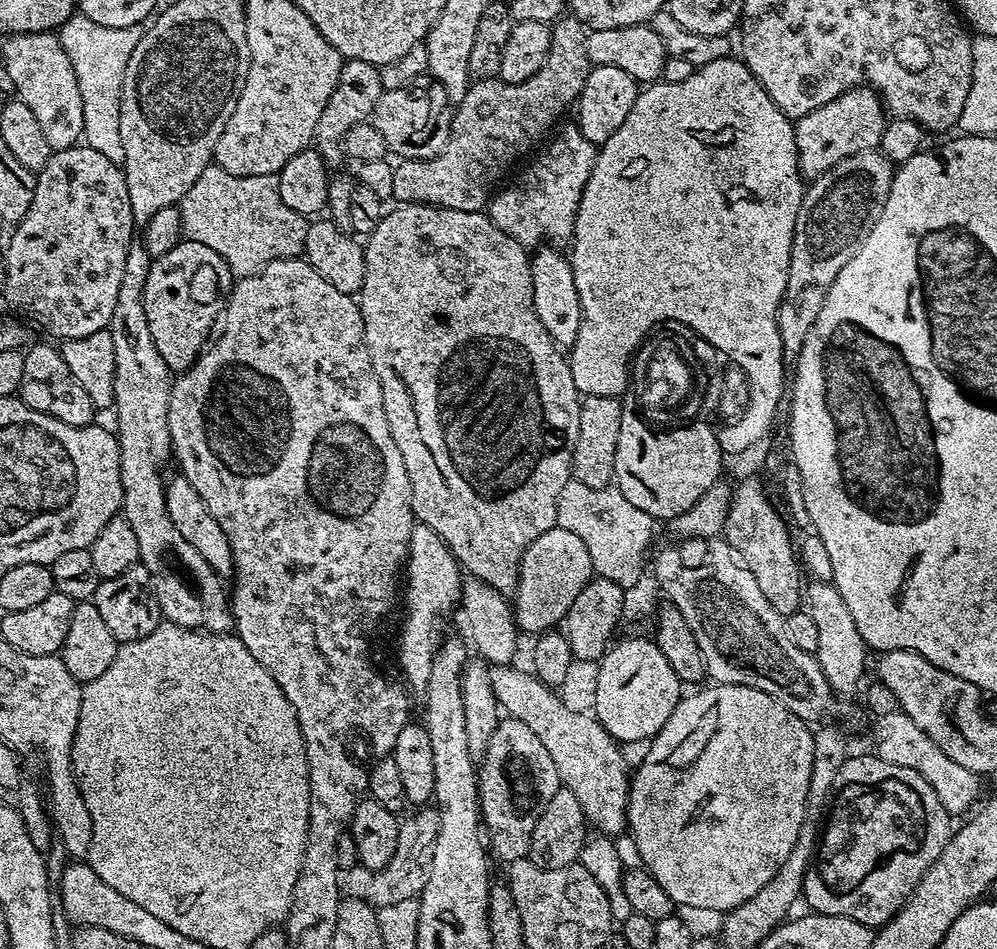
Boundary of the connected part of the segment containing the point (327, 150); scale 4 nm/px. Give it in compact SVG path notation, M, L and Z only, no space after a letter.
M344 60L344 65L338 76L338 86L334 94L330 96L330 102L326 102L326 110L322 110L322 118L318 118L314 147L329 166L340 166L345 163L346 152L342 145L345 143L348 131L354 126L365 123L371 117L374 106L378 106L378 98L384 93L380 69L370 62L358 62L357 60Z

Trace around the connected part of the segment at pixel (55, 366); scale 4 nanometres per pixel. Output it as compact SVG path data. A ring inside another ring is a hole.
M36 344L24 352L24 357L26 367L22 373L18 399L30 406L30 410L38 410L38 414L58 418L58 422L66 422L66 426L86 426L93 423L94 409L90 402L90 394L86 394L86 390L82 390L82 385L78 383L78 378L70 374L70 366L66 366L59 347Z

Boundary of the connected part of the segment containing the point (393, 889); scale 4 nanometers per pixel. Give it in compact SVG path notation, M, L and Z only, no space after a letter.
M424 806L413 812L416 813L409 820L405 819L401 823L398 850L394 850L394 858L390 858L390 862L381 872L371 873L372 881L368 884L366 896L377 909L391 909L393 906L404 906L415 901L430 878L440 814L432 806Z

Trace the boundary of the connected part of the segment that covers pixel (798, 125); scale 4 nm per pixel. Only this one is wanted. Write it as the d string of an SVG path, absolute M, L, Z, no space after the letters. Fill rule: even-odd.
M871 86L851 88L846 90L846 94L834 98L834 102L826 102L826 106L810 110L810 114L794 124L801 177L821 176L826 174L826 170L854 154L879 149L885 125L884 101L880 99L880 93Z

